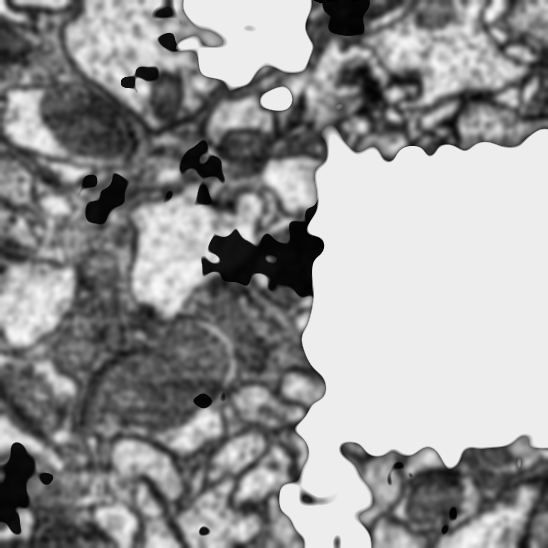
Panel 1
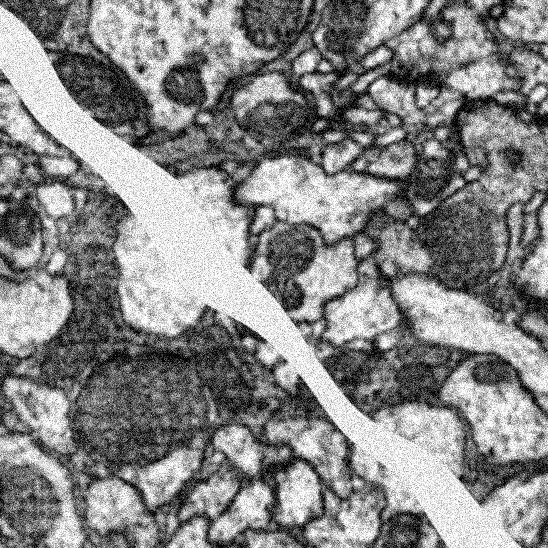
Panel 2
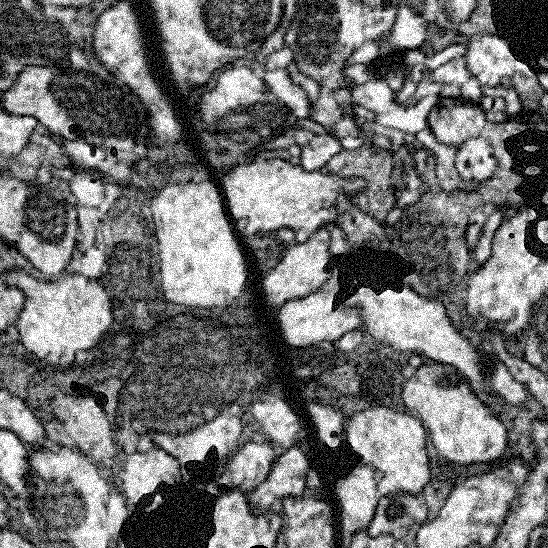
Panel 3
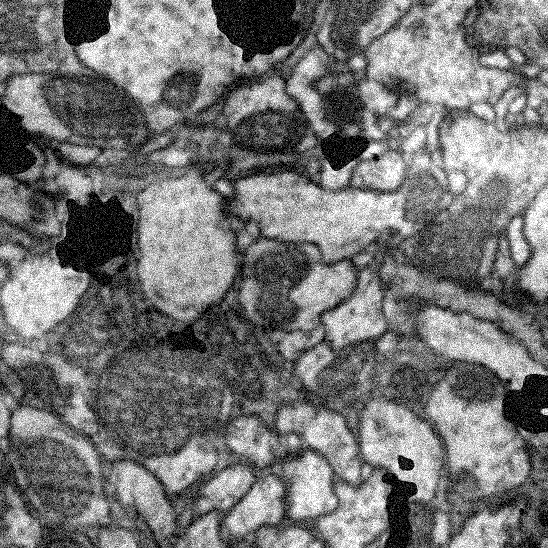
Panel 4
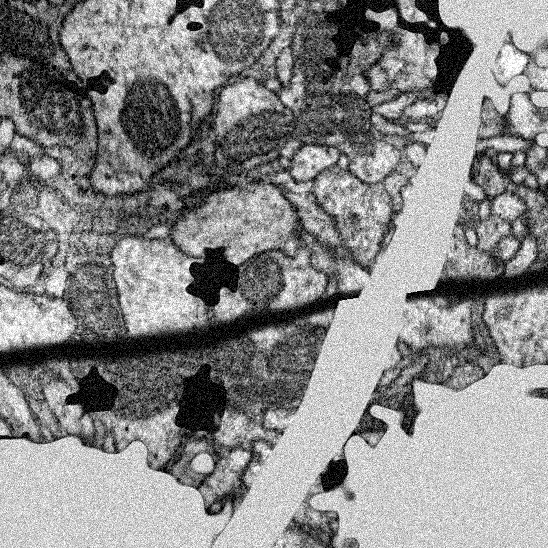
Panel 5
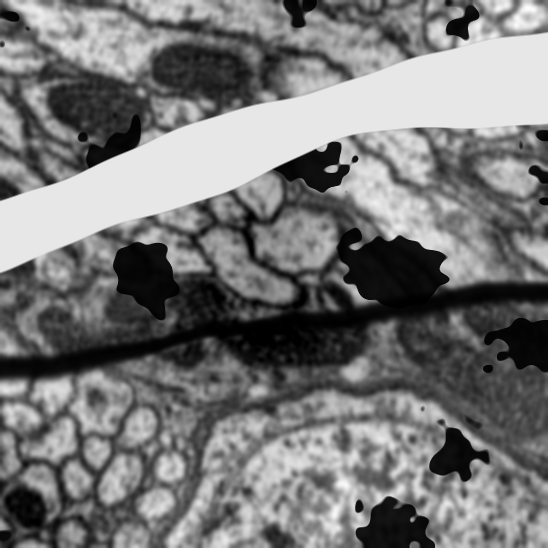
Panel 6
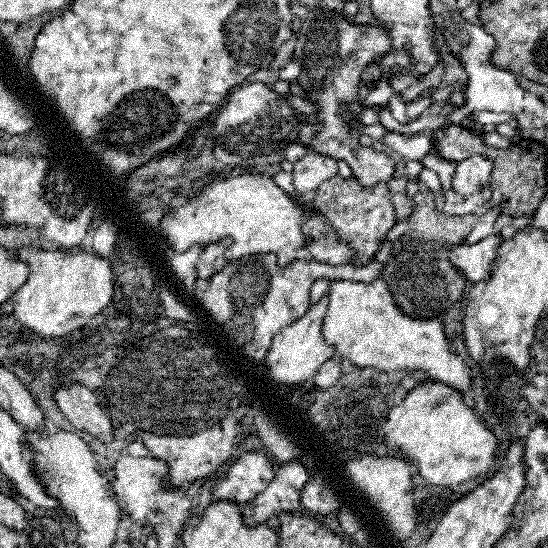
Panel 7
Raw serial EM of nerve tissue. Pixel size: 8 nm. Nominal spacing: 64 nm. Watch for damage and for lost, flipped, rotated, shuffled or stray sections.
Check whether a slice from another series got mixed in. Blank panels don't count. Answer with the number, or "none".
6

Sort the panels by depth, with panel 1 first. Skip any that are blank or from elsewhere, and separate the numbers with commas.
1, 4, 2, 3, 7, 5

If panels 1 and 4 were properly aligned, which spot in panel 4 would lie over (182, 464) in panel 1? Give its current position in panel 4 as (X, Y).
(175, 489)

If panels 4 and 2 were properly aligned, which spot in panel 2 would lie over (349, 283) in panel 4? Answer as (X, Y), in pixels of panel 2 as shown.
(356, 268)

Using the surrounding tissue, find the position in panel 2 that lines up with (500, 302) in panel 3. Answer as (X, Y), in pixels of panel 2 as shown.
(541, 290)

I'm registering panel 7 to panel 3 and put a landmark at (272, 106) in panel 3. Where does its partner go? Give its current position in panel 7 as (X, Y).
(276, 119)

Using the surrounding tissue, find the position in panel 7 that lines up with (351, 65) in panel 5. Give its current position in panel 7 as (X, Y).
(344, 69)

